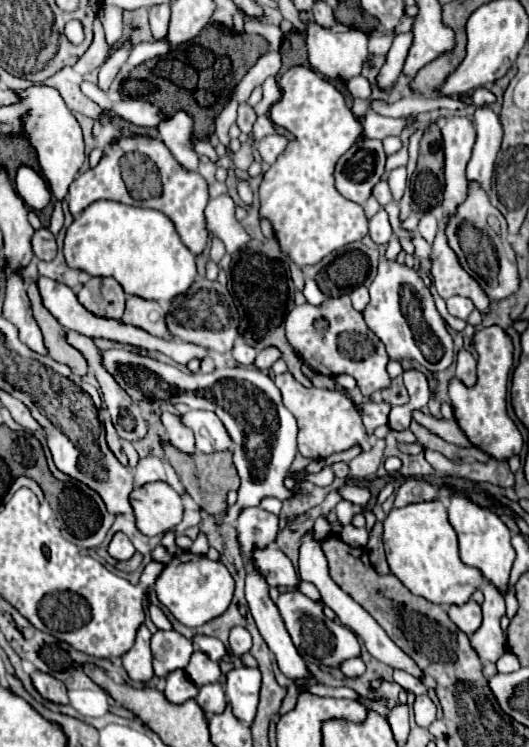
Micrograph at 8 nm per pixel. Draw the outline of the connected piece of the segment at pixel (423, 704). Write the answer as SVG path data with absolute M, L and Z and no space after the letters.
M426 693L416 697L416 701L414 701L414 715L416 715L416 723L420 727L428 727L436 719L436 705L432 703L432 699Z

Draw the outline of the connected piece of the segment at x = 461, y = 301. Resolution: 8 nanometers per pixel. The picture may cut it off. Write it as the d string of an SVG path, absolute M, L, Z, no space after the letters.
M450 297L446 305L448 305L448 313L458 319L468 319L468 315L474 311L474 303L466 297Z

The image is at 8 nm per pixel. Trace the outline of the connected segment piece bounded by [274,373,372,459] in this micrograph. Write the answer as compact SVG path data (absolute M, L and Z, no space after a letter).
M290 373L276 375L274 383L282 393L284 405L288 407L290 413L294 413L298 421L298 451L304 457L324 459L332 453L346 451L356 443L362 445L363 451L372 448L372 440L369 435L366 435L360 413L356 405L346 397L346 393L330 391L330 389L314 389L314 387L306 389Z

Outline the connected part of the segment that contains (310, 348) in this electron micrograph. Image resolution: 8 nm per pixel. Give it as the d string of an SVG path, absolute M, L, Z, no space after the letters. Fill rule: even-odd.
M348 293L339 297L328 297L322 305L314 307L310 303L298 305L286 315L286 337L288 343L300 353L302 361L308 363L316 373L334 377L340 373L348 373L356 379L364 397L370 397L376 391L382 391L390 385L386 373L386 355L384 351L376 351L374 347L382 347L374 333L362 323L362 313L354 311ZM316 321L326 321L324 329L316 329Z

